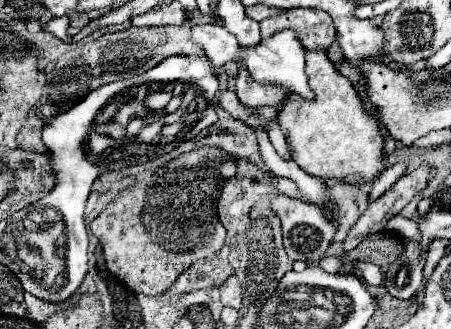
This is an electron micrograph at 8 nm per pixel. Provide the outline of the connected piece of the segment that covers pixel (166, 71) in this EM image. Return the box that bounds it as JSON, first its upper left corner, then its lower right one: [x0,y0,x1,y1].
[140,55,218,101]

